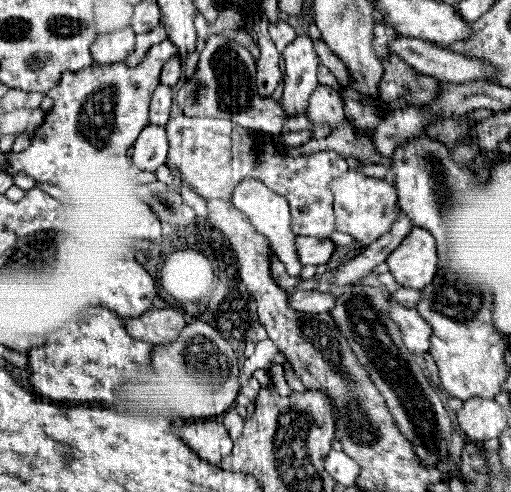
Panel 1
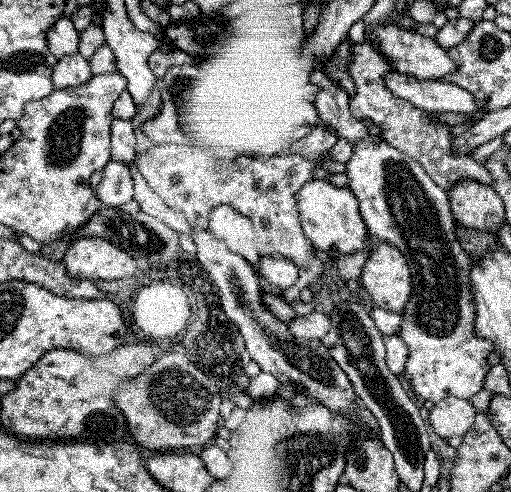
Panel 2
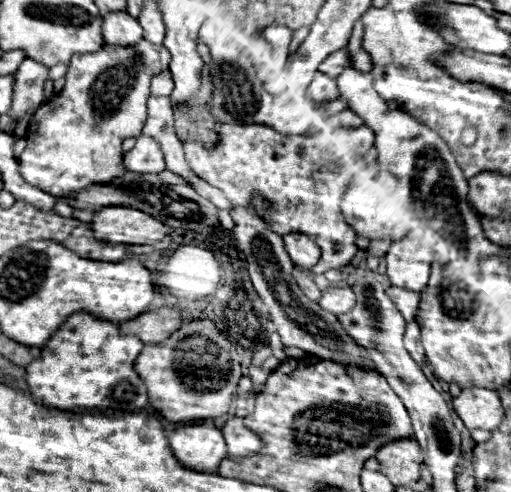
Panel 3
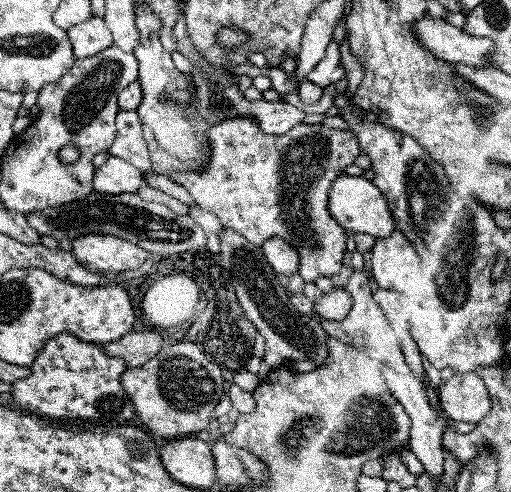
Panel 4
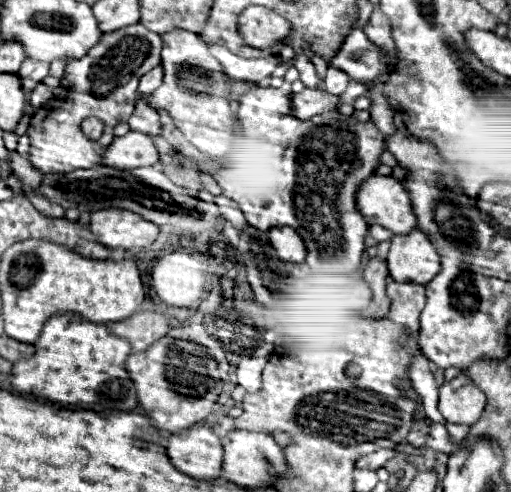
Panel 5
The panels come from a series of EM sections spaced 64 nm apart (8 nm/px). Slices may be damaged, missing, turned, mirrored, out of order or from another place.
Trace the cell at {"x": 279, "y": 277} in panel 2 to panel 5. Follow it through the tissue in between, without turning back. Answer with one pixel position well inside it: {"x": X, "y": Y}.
{"x": 289, "y": 247}

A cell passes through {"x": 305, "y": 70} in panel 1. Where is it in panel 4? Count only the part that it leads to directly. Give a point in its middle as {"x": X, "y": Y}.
{"x": 322, "y": 23}

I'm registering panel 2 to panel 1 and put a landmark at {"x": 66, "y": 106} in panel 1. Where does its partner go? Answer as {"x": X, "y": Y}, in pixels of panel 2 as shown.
{"x": 30, "y": 140}

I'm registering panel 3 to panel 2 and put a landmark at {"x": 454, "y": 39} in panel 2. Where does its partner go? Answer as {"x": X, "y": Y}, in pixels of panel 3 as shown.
{"x": 501, "y": 10}

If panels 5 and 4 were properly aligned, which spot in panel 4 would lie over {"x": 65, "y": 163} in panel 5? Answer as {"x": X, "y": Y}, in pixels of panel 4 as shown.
{"x": 41, "y": 195}

